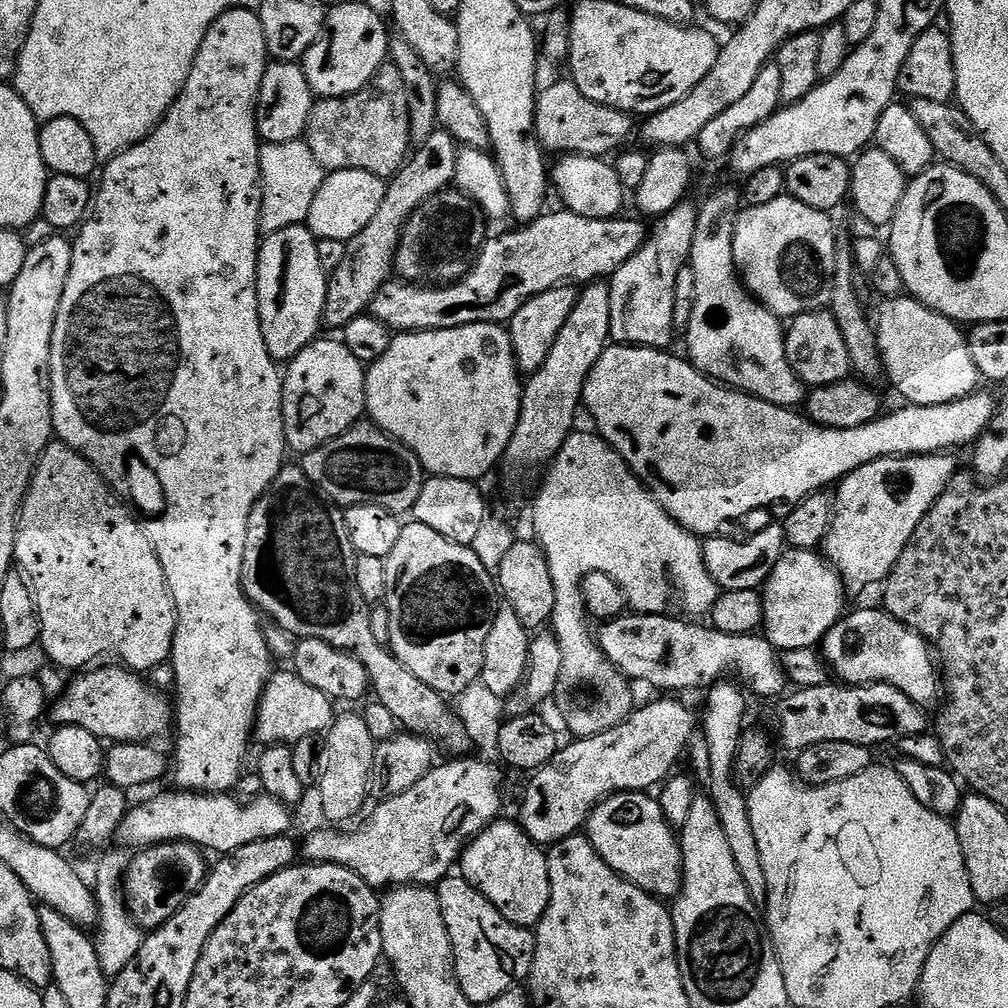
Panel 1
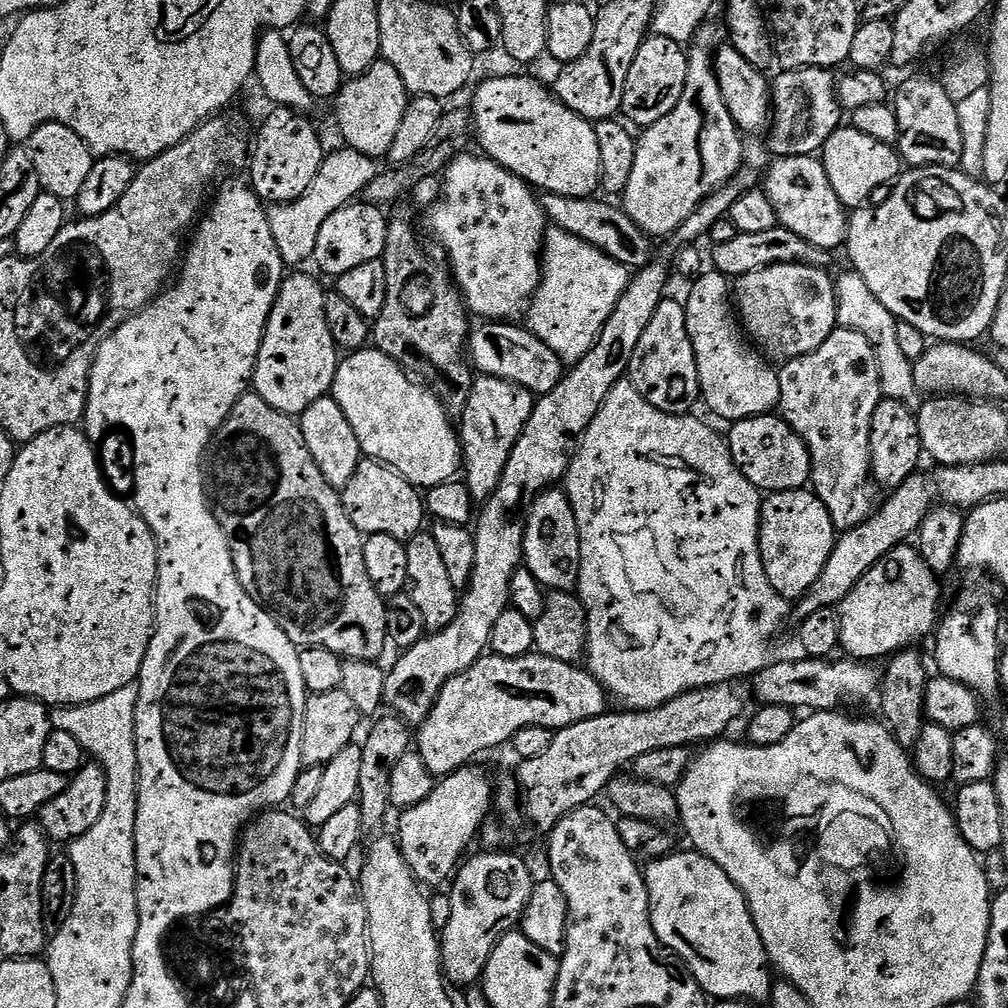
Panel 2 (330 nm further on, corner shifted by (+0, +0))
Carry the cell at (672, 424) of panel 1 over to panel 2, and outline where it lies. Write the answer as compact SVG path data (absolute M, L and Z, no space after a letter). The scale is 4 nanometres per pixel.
M484 322L479 325L481 328L473 327L469 331L466 345L466 355L470 364L480 376L493 376L517 384L531 392L533 397L550 394L550 390L554 390L554 386L558 386L560 379L564 377L566 365L558 358L558 354L554 354L554 350L550 350L550 346L546 346L546 342L542 342L542 338L535 336L527 327L519 328L518 325L516 322Z

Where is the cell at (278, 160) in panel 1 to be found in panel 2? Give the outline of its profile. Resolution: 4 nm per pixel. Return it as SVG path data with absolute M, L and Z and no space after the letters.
M347 146L341 149L341 152L329 151L325 155L318 174L314 174L314 182L310 182L310 190L306 190L302 198L289 204L273 204L267 209L270 234L274 234L274 246L278 246L278 254L286 266L304 266L307 260L309 263L316 254L322 222L339 208L353 203L378 175L377 161L373 157Z

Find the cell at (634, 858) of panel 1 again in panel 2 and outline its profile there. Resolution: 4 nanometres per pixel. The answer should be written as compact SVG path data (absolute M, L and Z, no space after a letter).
M695 850L672 852L669 856L660 856L652 860L643 869L646 890L648 891L648 913L660 943L680 961L681 965L698 982L700 991L711 999L751 1000L772 999L774 972L762 946L762 938L754 926L748 900L738 890L729 872L722 870L718 862L706 858Z

